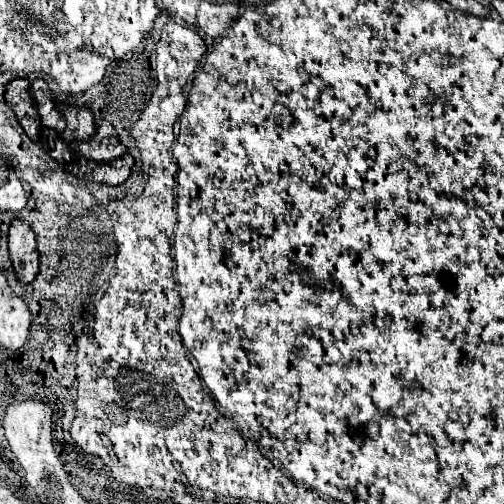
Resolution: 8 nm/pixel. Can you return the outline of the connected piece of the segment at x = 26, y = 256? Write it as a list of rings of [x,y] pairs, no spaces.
[[[13,221],[9,229],[9,255],[21,283],[31,283],[39,273],[39,253],[33,229],[23,221]]]

